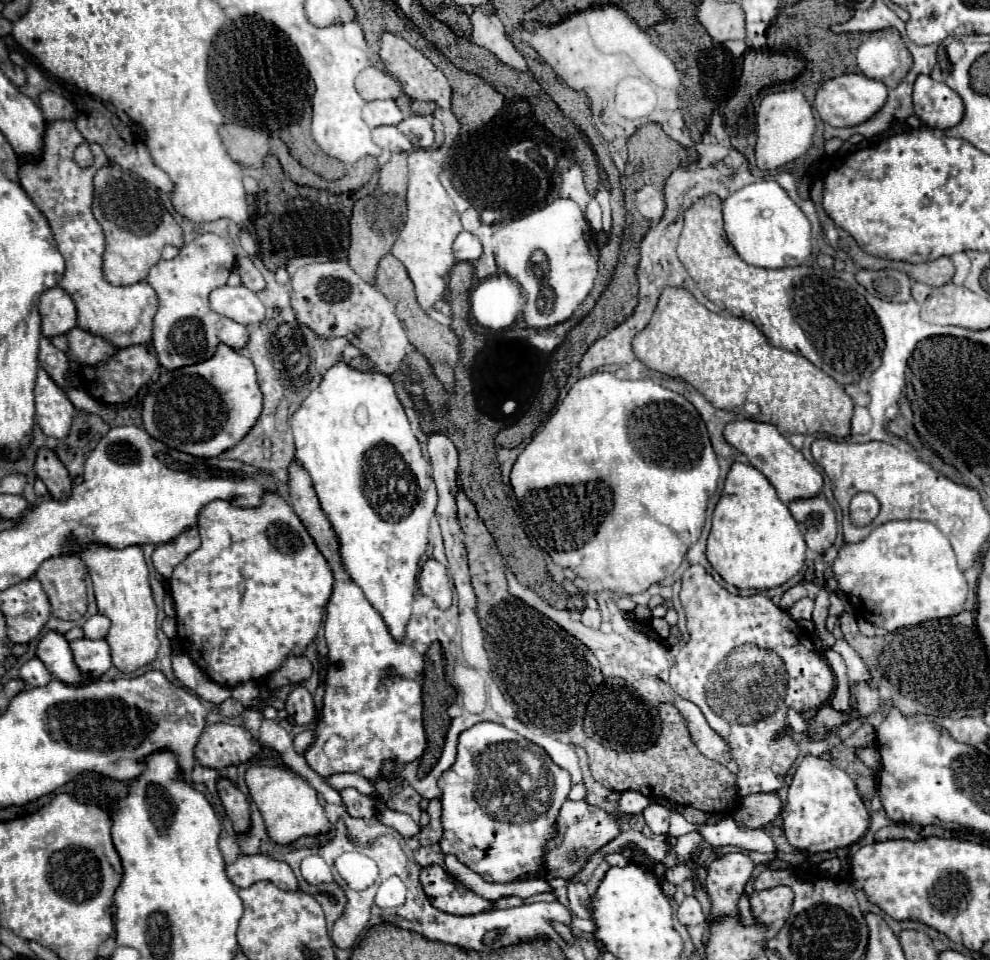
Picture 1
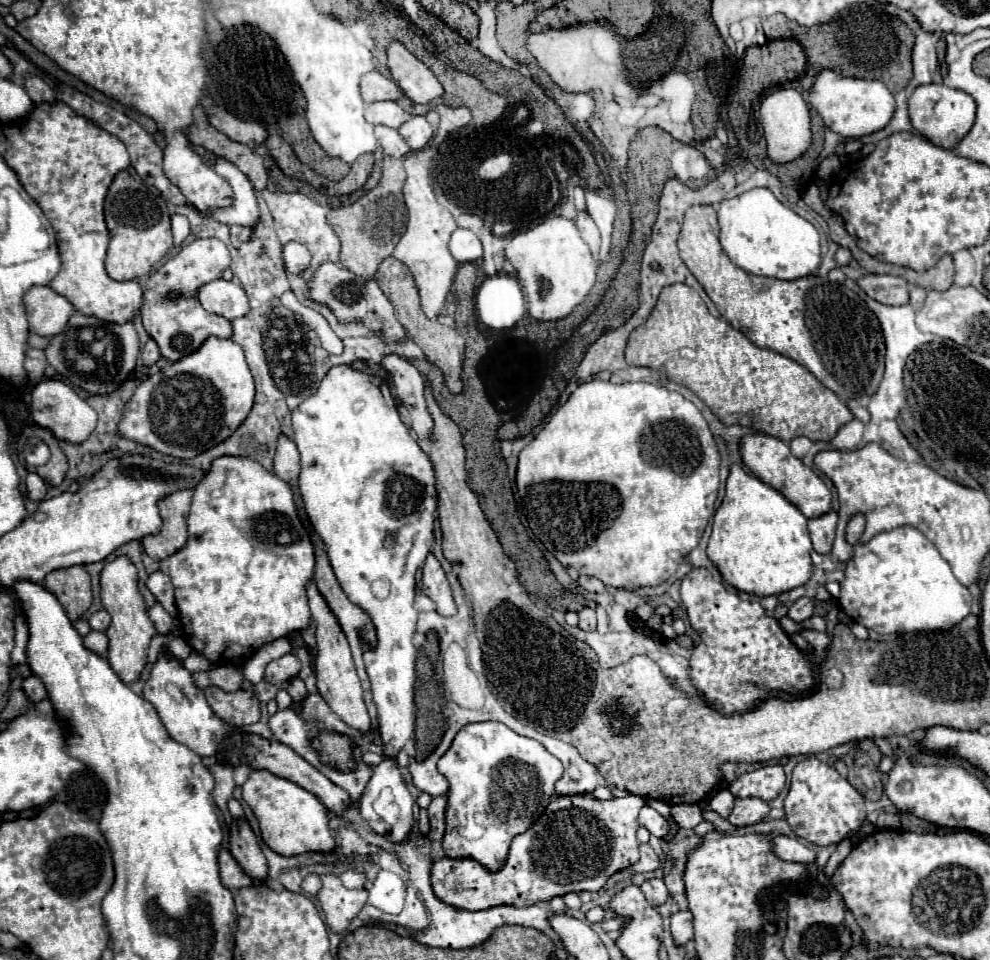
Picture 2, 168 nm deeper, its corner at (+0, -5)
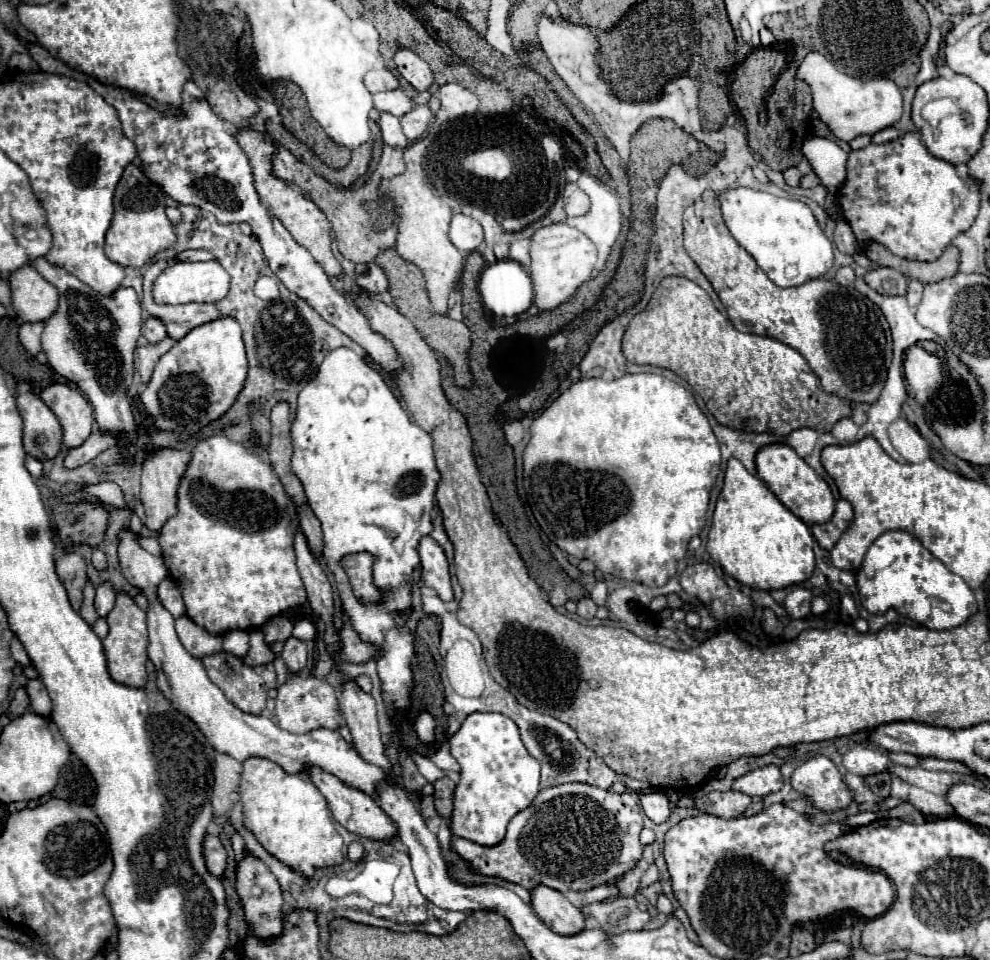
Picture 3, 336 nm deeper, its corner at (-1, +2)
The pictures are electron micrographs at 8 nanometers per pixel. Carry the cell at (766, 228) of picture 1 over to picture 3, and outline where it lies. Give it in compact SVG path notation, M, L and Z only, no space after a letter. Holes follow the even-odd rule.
M734 187L718 195L720 199L720 209L724 223L730 231L730 235L754 257L758 267L778 285L778 287L796 287L802 285L808 279L822 277L832 265L834 265L834 255L832 255L832 243L820 229L814 213L810 207L802 201L796 199L782 199L766 191L750 189L750 187Z

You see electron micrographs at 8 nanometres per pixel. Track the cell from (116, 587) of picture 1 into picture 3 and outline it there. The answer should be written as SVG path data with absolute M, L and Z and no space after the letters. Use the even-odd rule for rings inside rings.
M120 591L116 595L116 605L106 617L108 621L108 637L102 641L106 659L108 659L108 671L114 681L128 685L128 687L144 687L146 685L146 649L148 649L148 631L146 631L146 613L134 603L134 599Z

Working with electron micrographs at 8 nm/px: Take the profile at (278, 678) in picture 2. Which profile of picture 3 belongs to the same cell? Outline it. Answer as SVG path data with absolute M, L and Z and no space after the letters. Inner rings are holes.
M252 631L250 633L250 651L244 659L246 665L256 667L256 665L268 665L270 661L274 661L276 655L274 651L262 641L262 633L260 631Z

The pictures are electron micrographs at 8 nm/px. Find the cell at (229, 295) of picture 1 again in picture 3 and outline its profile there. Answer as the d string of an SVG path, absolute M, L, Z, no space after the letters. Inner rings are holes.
M216 261L208 263L176 263L166 267L154 281L154 301L156 303L218 303L230 291L230 275Z

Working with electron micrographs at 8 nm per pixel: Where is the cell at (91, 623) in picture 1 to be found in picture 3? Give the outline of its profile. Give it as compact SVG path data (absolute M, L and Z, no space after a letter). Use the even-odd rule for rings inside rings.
M104 583L96 589L96 599L94 599L94 607L98 617L106 617L112 607L114 607L114 599L116 599L116 591L112 589L110 583Z

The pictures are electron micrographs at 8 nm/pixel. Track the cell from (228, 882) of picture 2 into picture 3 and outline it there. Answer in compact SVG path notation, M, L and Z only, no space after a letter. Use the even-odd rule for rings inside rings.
M208 835L204 841L204 857L206 857L206 867L214 877L222 877L226 871L226 861L228 853L222 845L222 841L216 835Z

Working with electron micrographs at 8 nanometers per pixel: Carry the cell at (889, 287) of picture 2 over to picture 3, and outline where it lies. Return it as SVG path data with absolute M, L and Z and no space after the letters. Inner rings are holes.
M888 267L870 269L864 275L864 281L882 295L906 295L908 289L908 279L900 271Z

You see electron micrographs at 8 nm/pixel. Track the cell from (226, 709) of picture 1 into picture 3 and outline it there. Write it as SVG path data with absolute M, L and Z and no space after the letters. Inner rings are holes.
M230 653L204 657L202 663L210 681L224 691L230 703L244 713L262 713L266 707L266 689L262 677L252 667Z

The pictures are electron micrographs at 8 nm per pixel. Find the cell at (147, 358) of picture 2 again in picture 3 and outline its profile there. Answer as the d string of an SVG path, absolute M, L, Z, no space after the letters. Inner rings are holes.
M150 317L146 323L144 323L144 337L148 339L148 343L160 343L162 339L168 337L164 325L160 319L154 319Z

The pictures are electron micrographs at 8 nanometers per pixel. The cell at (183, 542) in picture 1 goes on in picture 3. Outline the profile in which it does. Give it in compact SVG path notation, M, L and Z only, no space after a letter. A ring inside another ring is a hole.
M160 449L158 453L150 455L150 459L144 461L142 469L142 491L140 499L146 509L146 527L154 533L158 533L164 523L178 513L178 487L186 473L186 467L190 463L192 455L190 451L174 451L174 449Z

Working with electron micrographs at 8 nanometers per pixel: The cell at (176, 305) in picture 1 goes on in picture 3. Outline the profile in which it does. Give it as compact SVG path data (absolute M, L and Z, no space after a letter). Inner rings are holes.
M176 257L166 259L166 261L156 261L148 267L144 273L144 297L142 297L142 307L148 311L150 317L160 317L160 321L166 325L168 337L174 341L180 341L186 337L192 329L210 323L214 319L220 319L220 311L216 305L210 303L186 303L186 305L158 305L152 299L152 283L154 279L172 263L178 263Z

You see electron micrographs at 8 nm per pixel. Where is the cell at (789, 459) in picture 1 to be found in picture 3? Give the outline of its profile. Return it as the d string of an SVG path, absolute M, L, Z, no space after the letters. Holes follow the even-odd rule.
M784 443L764 445L756 453L756 471L758 477L770 487L770 491L802 521L808 525L826 523L834 513L834 495L828 483L802 459L796 451Z

